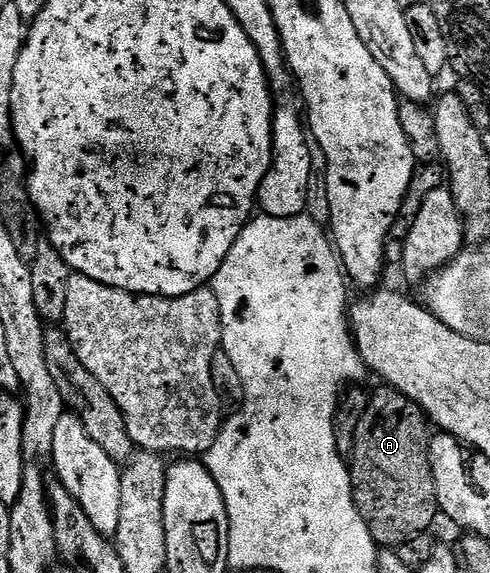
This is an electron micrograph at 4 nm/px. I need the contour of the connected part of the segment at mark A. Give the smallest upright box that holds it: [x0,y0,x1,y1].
[350,388,438,547]

